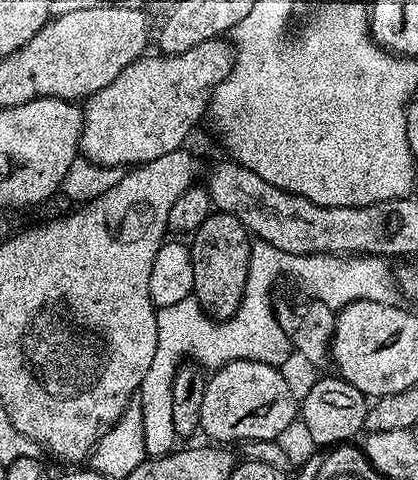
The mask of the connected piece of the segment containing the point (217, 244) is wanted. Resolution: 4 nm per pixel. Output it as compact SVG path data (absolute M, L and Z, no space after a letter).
M210 213L200 228L193 231L189 246L195 268L192 297L196 298L207 317L216 318L218 322L226 322L235 316L247 284L250 245L249 231L230 214Z

